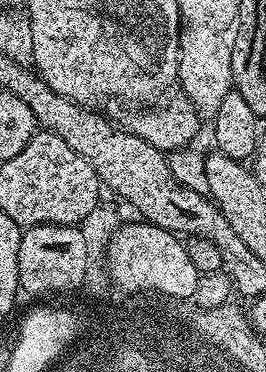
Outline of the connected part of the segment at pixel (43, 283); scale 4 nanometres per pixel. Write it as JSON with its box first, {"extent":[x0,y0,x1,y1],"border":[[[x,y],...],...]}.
{"extent":[18,223,88,296],"border":[[[49,223],[23,228],[18,245],[18,281],[25,296],[67,296],[83,285],[88,275],[88,239],[80,230],[79,226]]]}

